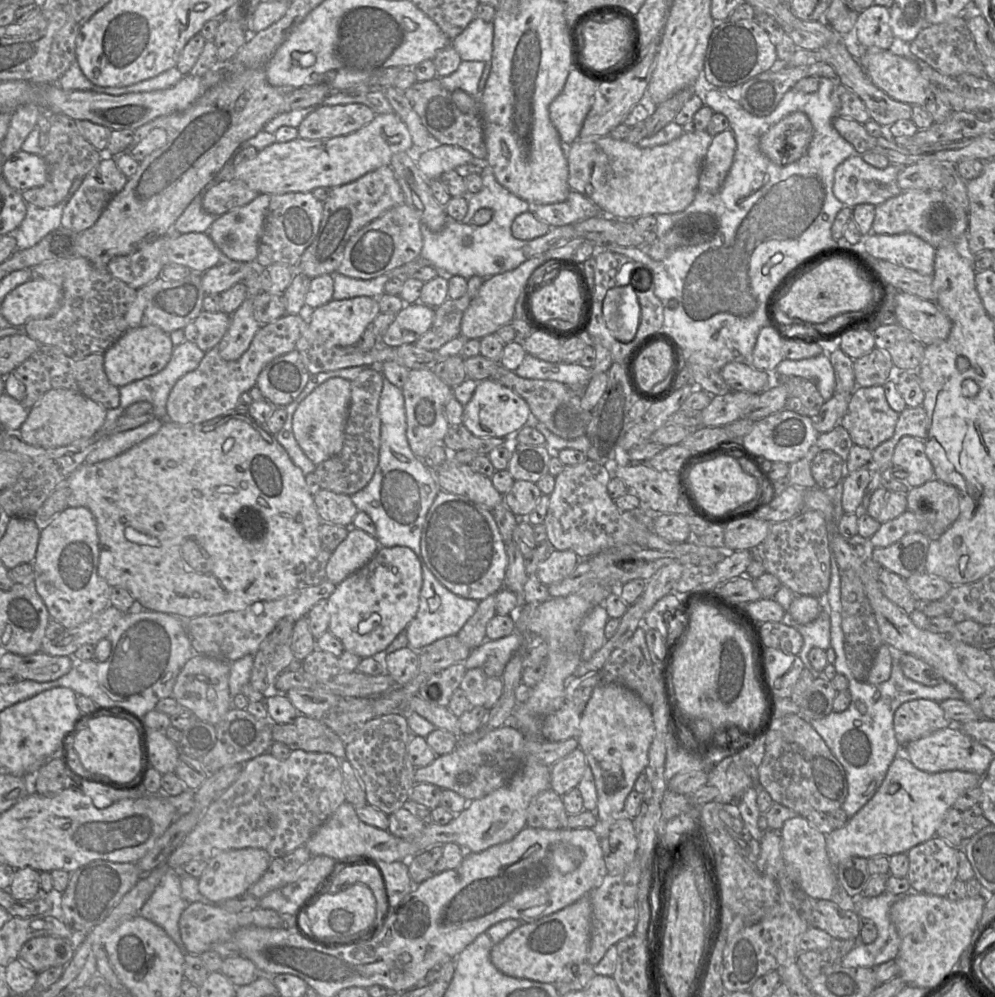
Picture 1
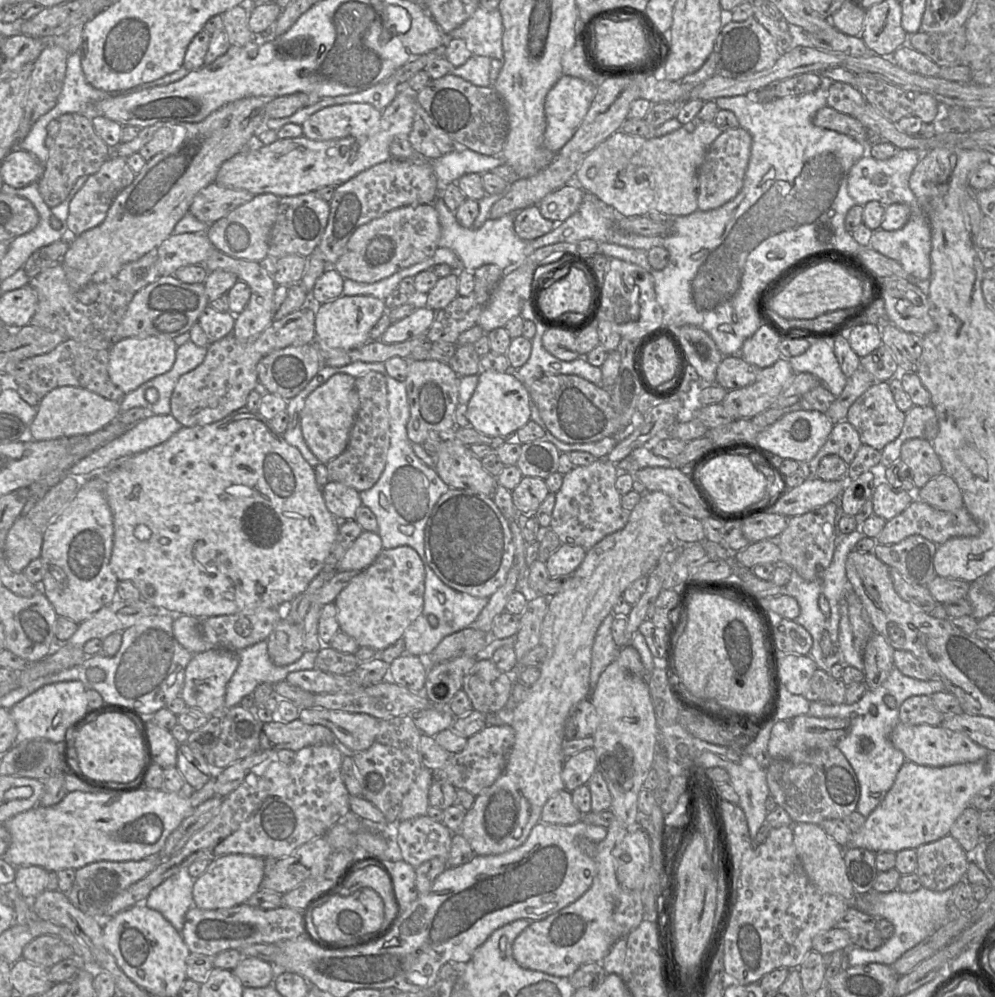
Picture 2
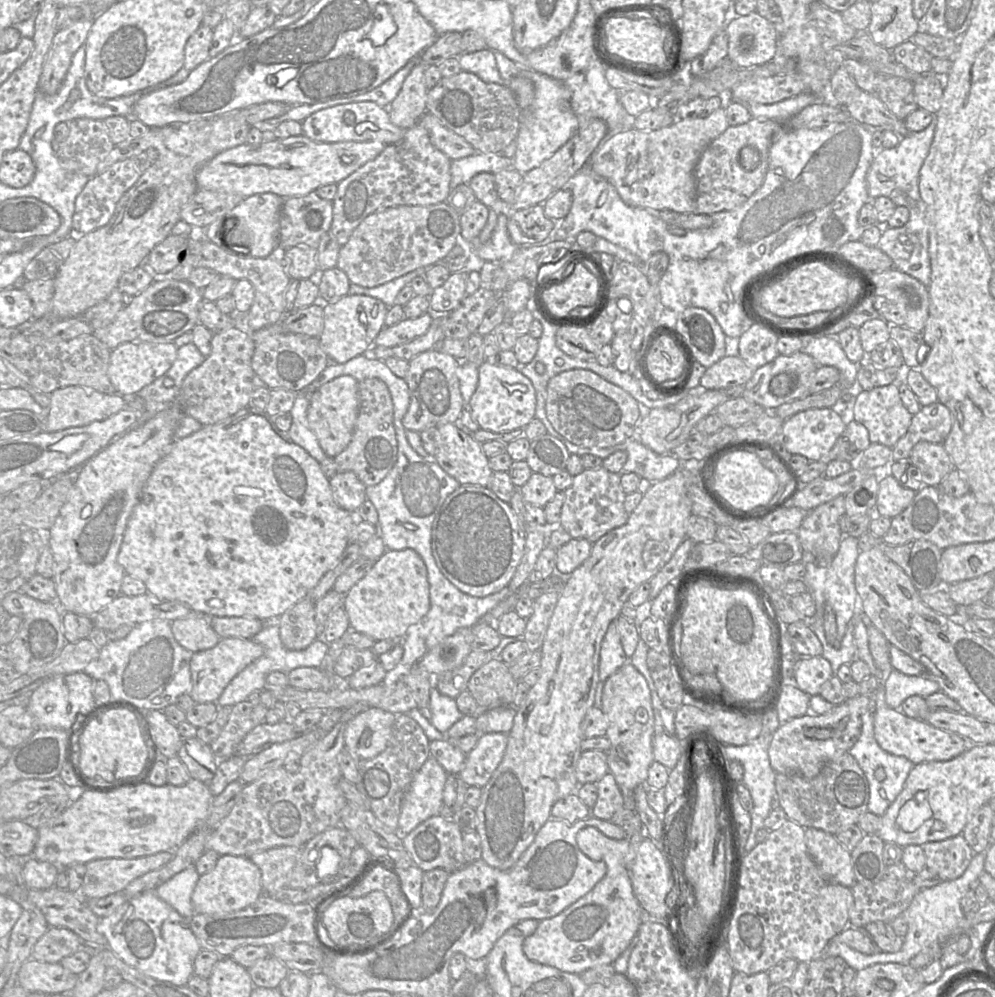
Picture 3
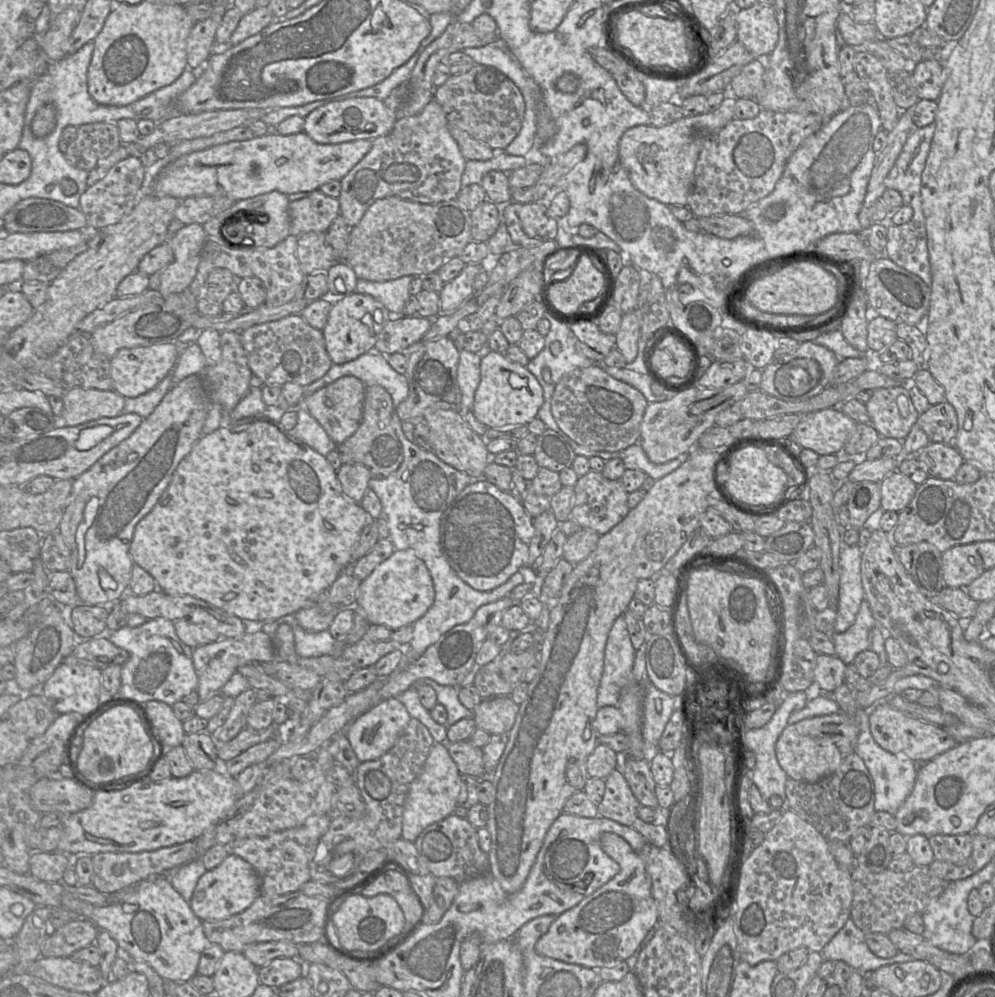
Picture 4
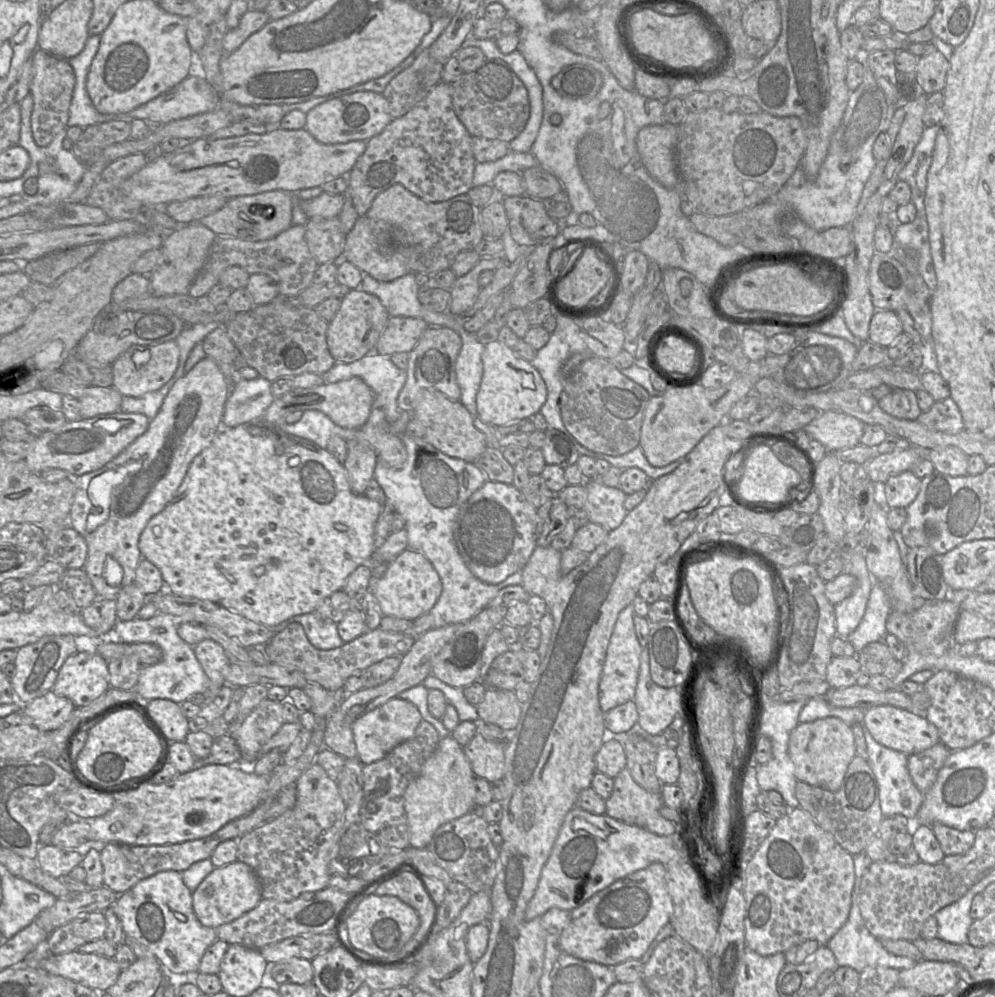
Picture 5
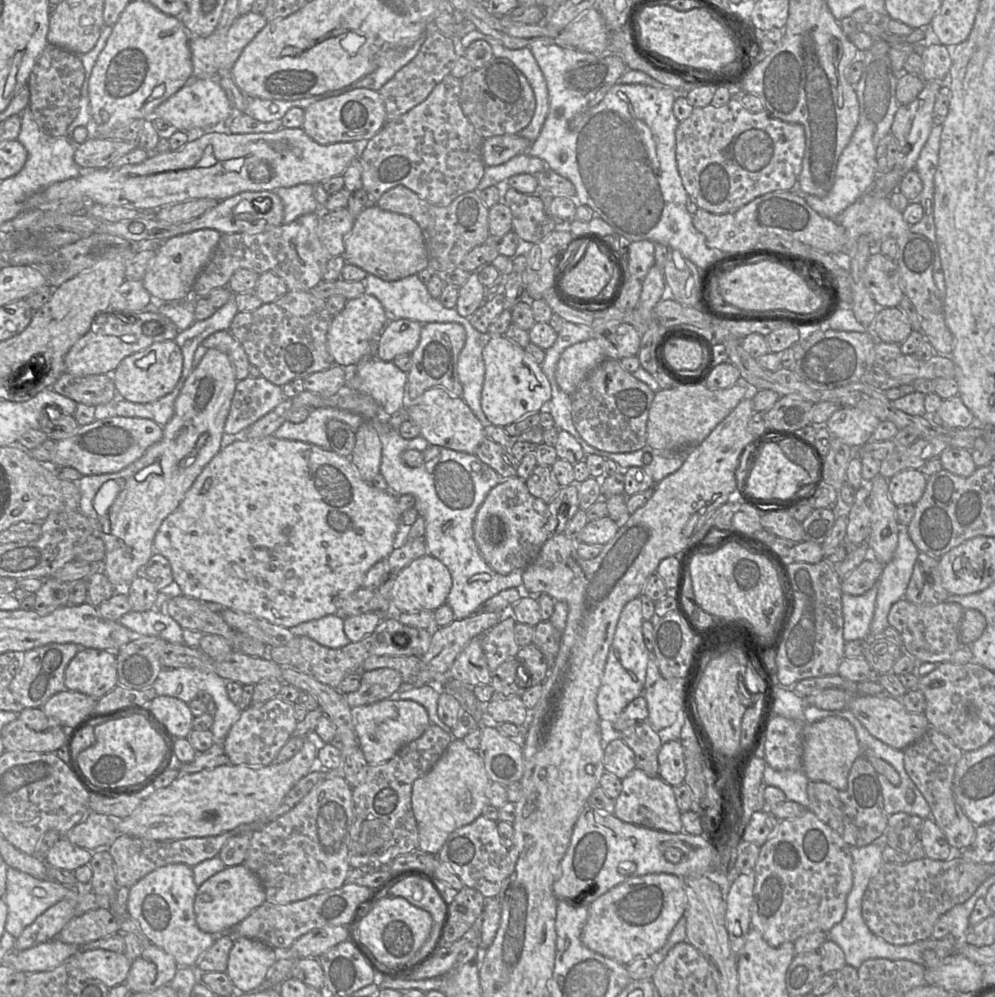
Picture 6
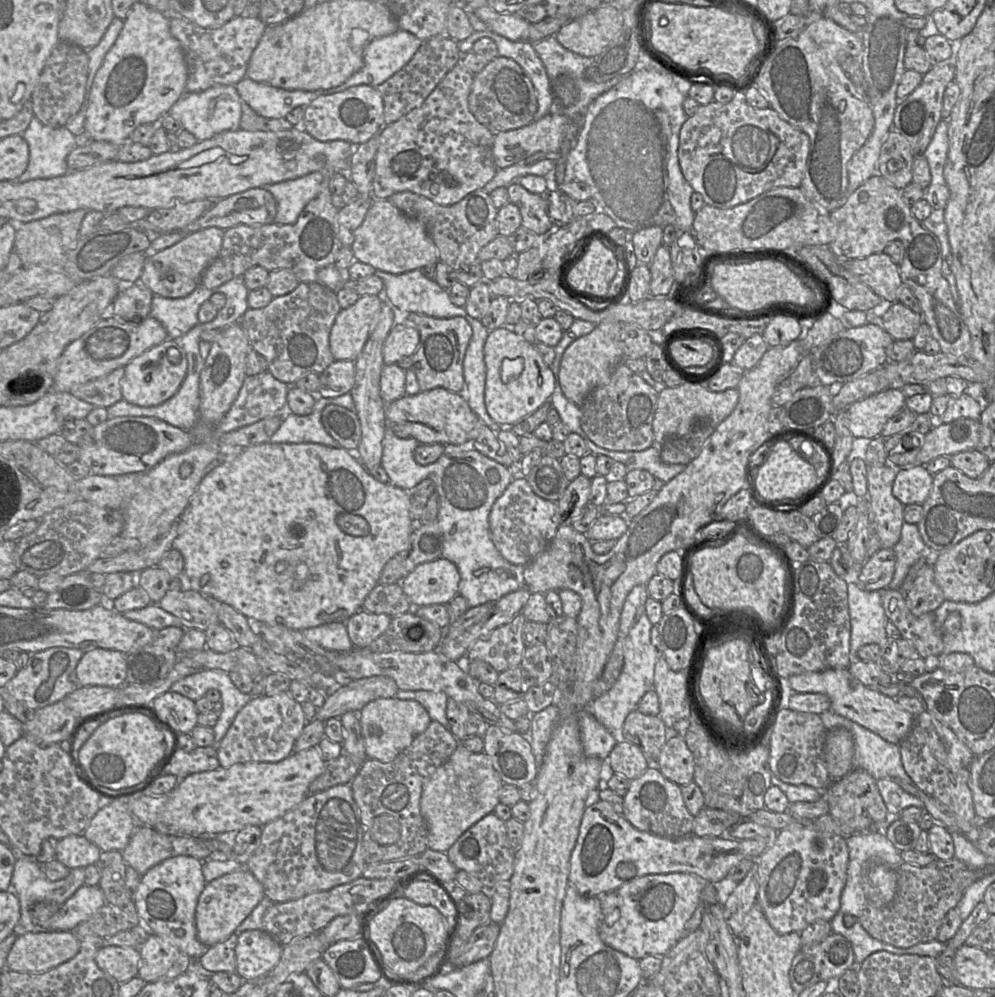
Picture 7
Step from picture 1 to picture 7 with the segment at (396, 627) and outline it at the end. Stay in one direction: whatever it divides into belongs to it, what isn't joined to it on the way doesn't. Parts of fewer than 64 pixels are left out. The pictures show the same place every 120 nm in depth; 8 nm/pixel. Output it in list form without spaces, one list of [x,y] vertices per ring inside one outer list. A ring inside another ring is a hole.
[[[440,557],[422,563],[400,582],[413,608],[448,604],[459,593],[460,574],[457,566]]]

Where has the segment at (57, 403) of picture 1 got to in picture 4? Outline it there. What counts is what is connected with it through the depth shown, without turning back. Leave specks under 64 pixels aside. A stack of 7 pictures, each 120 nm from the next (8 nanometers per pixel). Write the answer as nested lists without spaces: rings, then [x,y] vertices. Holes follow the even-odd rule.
[[[70,388],[66,390],[61,398],[63,401],[63,411],[61,416],[55,416],[55,428],[77,426],[100,418],[117,417],[123,413],[125,404],[125,398],[116,391],[94,388]]]

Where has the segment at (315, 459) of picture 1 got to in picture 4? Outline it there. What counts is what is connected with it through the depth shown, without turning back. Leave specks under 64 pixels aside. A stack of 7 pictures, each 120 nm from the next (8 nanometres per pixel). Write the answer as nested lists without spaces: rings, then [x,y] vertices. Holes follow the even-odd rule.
[[[343,376],[333,383],[302,398],[297,408],[307,410],[322,426],[330,439],[342,444],[358,429],[363,415],[366,386],[355,376]]]

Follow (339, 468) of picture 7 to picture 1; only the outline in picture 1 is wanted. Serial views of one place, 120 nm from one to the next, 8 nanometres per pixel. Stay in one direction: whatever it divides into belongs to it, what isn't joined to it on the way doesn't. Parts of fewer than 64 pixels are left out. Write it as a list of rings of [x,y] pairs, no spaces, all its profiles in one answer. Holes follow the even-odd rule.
[[[234,408],[219,417],[199,424],[177,424],[169,420],[164,420],[163,425],[156,434],[133,446],[124,453],[95,464],[86,464],[84,462],[68,476],[65,484],[70,488],[70,496],[67,501],[67,507],[86,507],[91,511],[96,520],[100,549],[98,563],[99,576],[102,577],[110,586],[118,586],[127,589],[138,602],[138,608],[169,613],[179,617],[180,619],[189,620],[199,616],[210,616],[228,611],[244,610],[258,601],[272,601],[287,596],[302,586],[304,573],[306,572],[308,566],[316,558],[320,550],[319,526],[322,523],[314,502],[314,496],[308,490],[305,477],[306,476],[303,474],[301,469],[292,462],[286,450],[279,444],[276,436],[270,432],[266,424],[257,423],[248,414],[248,411]]]

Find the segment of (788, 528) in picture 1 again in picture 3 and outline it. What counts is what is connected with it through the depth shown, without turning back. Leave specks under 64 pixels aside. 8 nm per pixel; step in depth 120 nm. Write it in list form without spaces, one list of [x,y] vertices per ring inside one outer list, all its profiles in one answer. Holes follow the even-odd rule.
[[[840,495],[828,502],[825,502],[816,508],[809,511],[803,519],[800,527],[798,528],[797,535],[803,549],[803,559],[799,562],[803,562],[804,565],[807,561],[817,561],[818,564],[829,564],[832,558],[838,552],[843,534],[839,528],[839,519],[845,514],[845,499],[843,495]]]

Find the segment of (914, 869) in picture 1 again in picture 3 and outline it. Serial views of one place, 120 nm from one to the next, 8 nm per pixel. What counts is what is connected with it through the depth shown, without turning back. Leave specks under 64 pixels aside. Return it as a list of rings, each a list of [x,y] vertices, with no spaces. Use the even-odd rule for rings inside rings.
[[[962,834],[921,846],[926,856],[926,868],[942,882],[960,877],[975,854]]]

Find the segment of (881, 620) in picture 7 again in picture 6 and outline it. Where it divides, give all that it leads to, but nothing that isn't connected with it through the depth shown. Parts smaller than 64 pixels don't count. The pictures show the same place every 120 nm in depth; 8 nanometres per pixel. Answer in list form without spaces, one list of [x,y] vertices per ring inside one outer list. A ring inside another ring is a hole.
[[[878,582],[862,595],[842,594],[845,642],[869,638],[877,593]]]

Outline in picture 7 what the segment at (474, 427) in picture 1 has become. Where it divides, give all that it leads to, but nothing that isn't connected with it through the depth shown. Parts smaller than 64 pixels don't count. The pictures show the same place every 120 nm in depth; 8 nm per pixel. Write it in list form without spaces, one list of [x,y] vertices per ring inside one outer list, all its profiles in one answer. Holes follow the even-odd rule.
[[[503,325],[489,331],[484,345],[486,382],[484,402],[489,416],[499,425],[515,425],[550,400],[555,378],[535,346]]]

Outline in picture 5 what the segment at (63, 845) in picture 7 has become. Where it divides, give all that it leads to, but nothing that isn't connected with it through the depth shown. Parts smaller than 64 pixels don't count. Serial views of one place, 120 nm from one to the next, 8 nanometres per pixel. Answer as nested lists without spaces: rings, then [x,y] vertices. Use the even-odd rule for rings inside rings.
[[[49,844],[39,846],[36,860],[43,871],[62,878],[81,865],[83,858],[81,848],[60,848]]]

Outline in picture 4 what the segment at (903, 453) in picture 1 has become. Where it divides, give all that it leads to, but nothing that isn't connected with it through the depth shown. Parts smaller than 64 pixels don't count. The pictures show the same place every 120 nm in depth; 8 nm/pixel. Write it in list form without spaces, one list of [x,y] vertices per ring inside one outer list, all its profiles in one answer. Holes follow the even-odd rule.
[[[932,443],[916,454],[929,477],[940,480],[954,479],[964,459],[953,444]]]

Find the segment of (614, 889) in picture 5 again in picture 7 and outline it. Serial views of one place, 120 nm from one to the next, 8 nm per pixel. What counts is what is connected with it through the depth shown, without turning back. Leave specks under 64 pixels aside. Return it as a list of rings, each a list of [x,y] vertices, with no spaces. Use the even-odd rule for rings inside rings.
[[[690,873],[650,874],[635,877],[618,889],[601,895],[601,940],[607,946],[637,960],[647,956],[663,957],[684,936],[686,922],[701,903],[705,883],[698,875]]]

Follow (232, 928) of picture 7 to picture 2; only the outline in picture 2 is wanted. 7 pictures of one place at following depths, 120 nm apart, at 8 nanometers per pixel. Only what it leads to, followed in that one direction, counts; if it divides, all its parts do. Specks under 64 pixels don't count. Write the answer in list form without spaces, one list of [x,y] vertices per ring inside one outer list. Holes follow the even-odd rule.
[[[229,854],[212,860],[206,871],[194,881],[193,905],[204,910],[215,910],[246,903],[260,890],[264,868],[264,858],[251,855]]]

